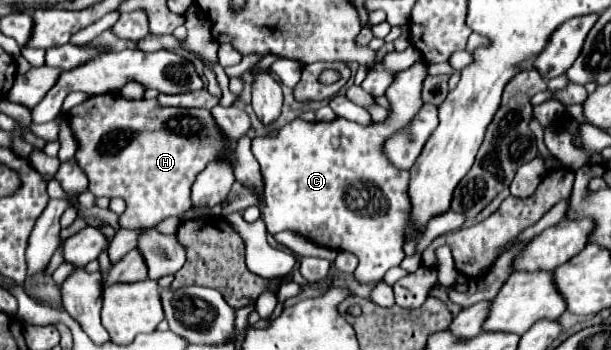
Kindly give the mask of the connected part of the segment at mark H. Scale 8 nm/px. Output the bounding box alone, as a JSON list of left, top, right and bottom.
[70,93,236,229]

